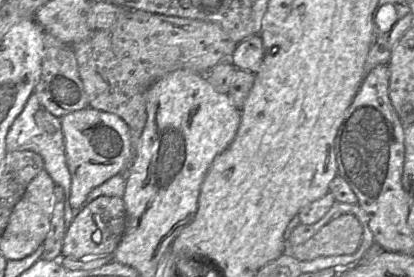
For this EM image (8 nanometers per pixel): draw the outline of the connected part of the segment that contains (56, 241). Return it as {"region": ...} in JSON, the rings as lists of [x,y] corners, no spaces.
{"region":[[[55,185],[54,187],[55,203],[50,219],[50,228],[43,241],[43,254],[41,259],[52,261],[58,260],[61,256],[63,239],[66,233],[64,220],[64,191]]]}

